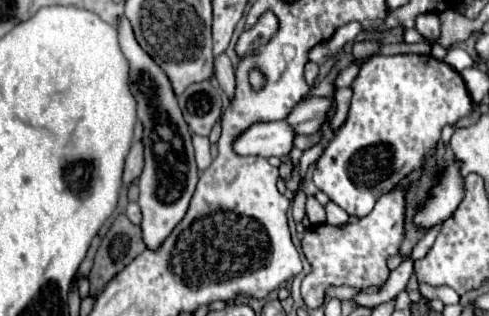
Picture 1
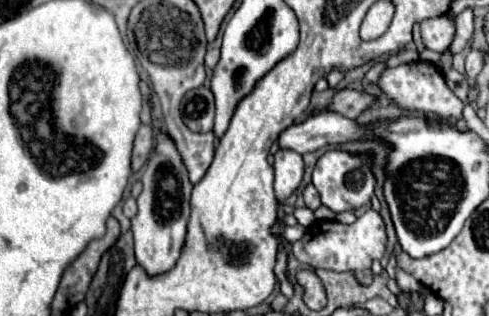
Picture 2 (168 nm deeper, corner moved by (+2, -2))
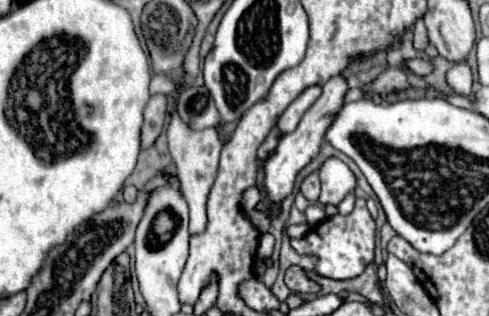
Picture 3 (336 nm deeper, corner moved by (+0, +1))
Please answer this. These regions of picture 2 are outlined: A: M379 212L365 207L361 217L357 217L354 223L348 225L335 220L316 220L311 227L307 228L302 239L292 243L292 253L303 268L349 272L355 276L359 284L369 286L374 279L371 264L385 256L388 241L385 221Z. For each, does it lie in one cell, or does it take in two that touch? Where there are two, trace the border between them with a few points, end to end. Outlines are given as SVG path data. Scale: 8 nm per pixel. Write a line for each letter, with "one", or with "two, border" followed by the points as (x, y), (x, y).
A: one

